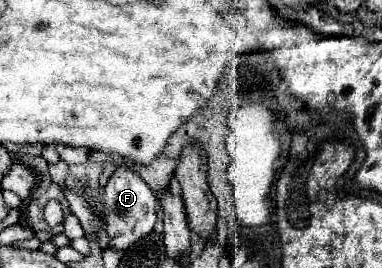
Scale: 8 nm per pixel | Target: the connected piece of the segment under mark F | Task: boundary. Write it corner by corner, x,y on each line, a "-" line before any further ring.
118,168
104,188
102,222
106,234
110,236
108,250
118,250
118,252
126,250
140,238
148,236
156,222
156,204
158,198
152,194
148,184
138,174
134,174
130,168

